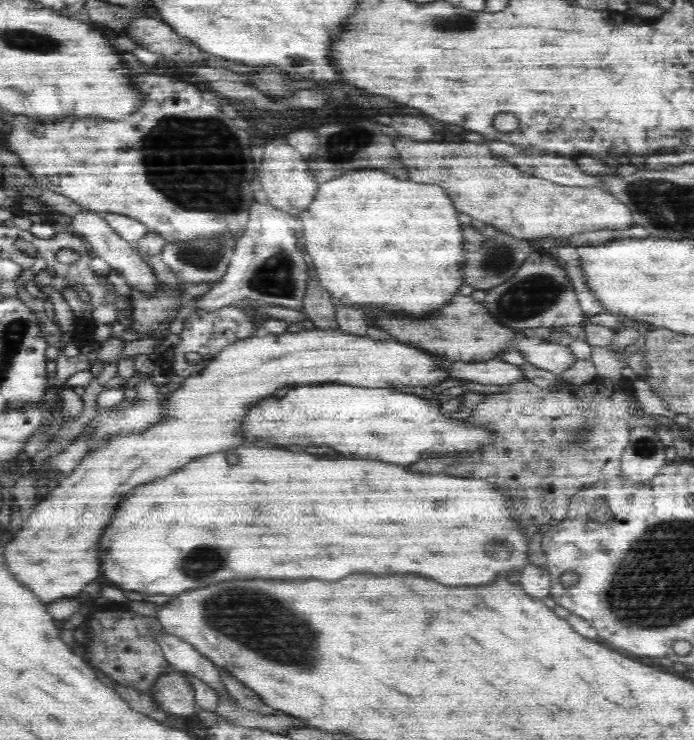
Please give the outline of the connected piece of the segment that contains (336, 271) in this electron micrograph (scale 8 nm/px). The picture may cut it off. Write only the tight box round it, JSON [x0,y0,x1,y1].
[297,168,460,338]

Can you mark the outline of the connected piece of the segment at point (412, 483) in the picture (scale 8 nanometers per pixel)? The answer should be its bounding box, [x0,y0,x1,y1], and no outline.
[96,446,529,595]

